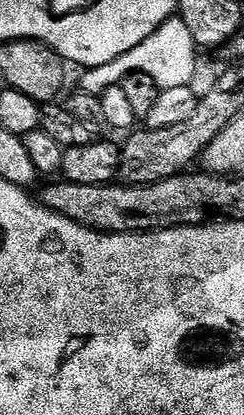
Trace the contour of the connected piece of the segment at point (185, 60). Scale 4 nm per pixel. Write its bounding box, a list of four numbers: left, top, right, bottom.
[87,18,199,94]

